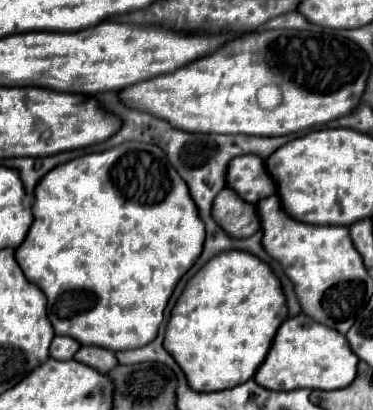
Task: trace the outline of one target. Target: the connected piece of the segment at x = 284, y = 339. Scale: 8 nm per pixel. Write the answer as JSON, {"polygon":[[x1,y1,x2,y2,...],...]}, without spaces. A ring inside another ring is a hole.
{"polygon":[[301,313,281,323,277,335,271,341,271,349,253,379,259,385,265,385,265,389,307,387,311,390,333,391,353,383,353,377,357,375,357,361,357,355,353,355,347,339,341,333],[295,383,299,383,301,387,297,387]]}

